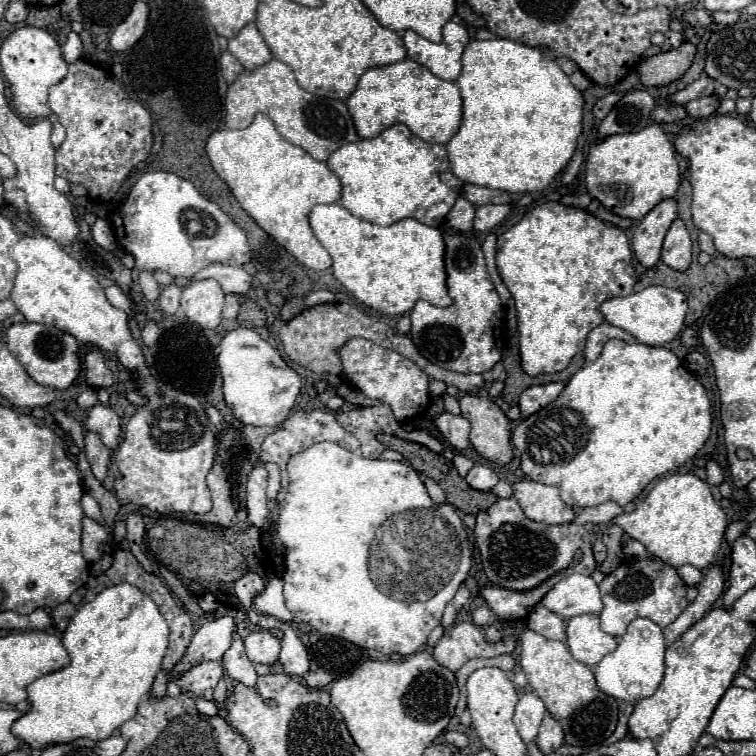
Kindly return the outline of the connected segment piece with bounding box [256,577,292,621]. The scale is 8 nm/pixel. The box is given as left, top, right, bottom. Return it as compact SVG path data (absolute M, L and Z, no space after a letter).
M274 577L264 593L260 593L260 597L256 597L256 611L260 613L268 613L280 621L292 621L292 613L288 611L288 607L284 605L284 595L282 595L282 579Z

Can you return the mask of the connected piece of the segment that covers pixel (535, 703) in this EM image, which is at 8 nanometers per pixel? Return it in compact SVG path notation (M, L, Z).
M524 693L516 705L514 713L514 725L522 737L524 743L530 743L538 735L538 727L546 715L546 707L542 699L534 693Z

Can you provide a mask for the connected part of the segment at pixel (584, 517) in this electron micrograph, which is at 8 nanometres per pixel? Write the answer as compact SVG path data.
M602 503L596 507L586 507L582 511L576 513L574 517L574 525L586 525L586 523L610 523L616 515L620 515L624 509L618 503Z

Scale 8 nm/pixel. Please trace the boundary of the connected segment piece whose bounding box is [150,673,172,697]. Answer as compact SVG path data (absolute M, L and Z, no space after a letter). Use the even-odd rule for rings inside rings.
M160 673L160 675L156 677L150 693L152 693L154 697L164 697L164 695L166 695L166 683L168 683L168 681L172 681L172 679L170 679L166 673Z

